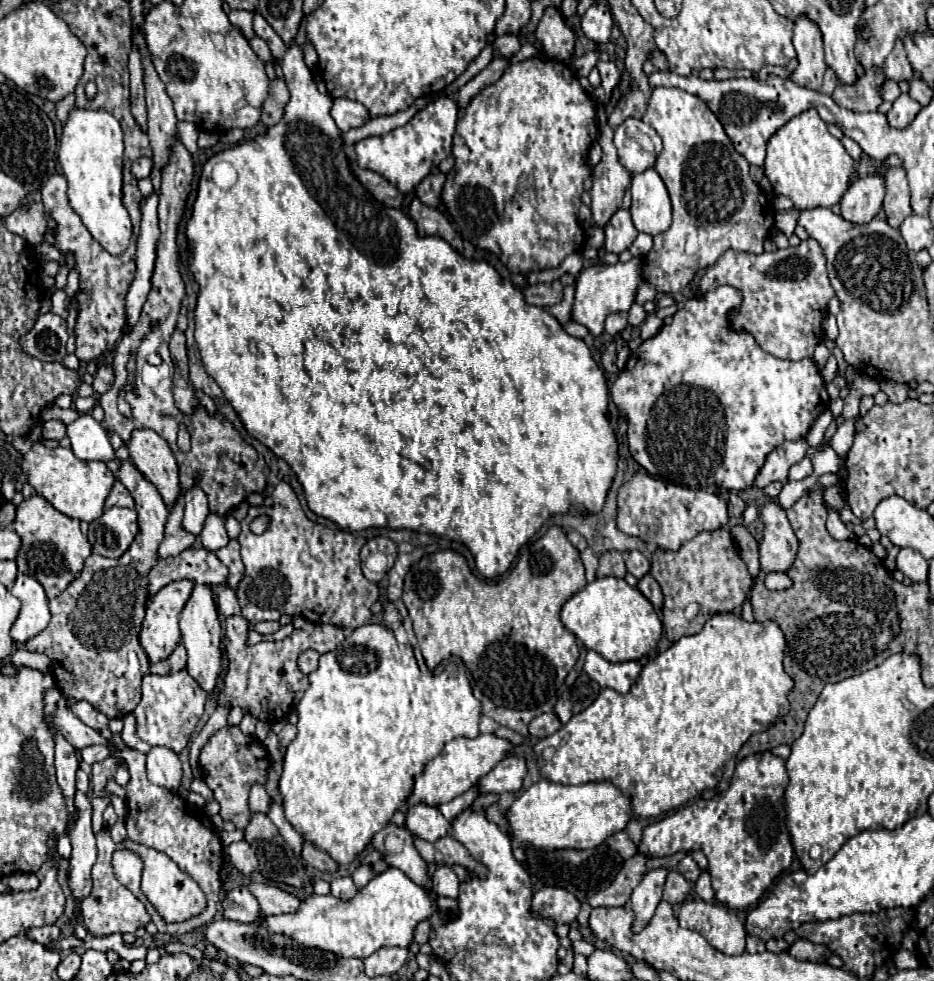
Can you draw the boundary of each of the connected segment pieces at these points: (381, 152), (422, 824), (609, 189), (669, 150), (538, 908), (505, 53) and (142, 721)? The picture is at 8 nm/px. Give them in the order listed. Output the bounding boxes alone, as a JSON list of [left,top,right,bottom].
[[356,97,458,193],[406,805,450,841],[590,125,630,227],[642,87,774,293],[532,887,580,925],[492,35,520,57],[134,671,204,753]]

